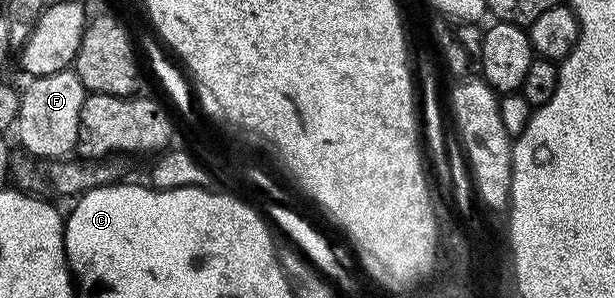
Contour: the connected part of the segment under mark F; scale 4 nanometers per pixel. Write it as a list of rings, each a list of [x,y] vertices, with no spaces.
[[[70,69],[40,75],[31,78],[29,82],[18,102],[16,132],[22,142],[21,150],[38,161],[61,160],[77,148],[80,105],[84,105],[88,92]]]

